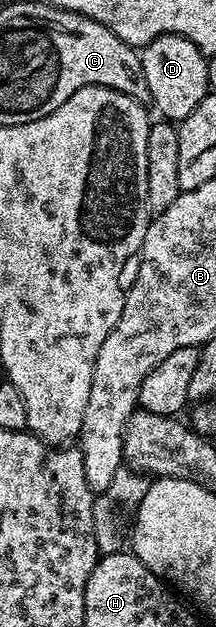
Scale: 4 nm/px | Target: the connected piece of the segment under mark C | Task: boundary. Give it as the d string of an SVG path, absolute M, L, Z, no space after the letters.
M92 25L90 29L88 34L70 34L65 28L55 28L55 42L59 42L59 54L63 54L63 78L59 78L59 86L55 86L55 94L51 94L49 106L39 106L39 110L31 114L31 122L42 119L43 110L55 111L74 93L92 87L119 91L142 104L150 99L142 61L138 57L131 58L132 47L126 46L120 38L102 26Z

